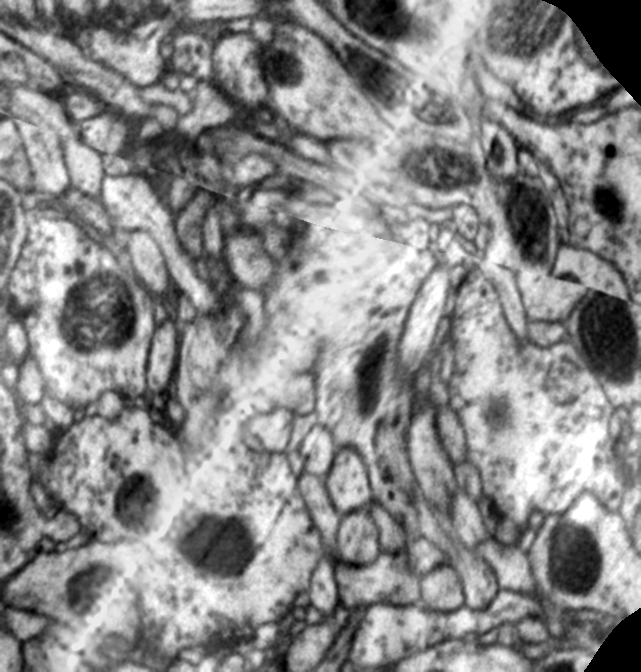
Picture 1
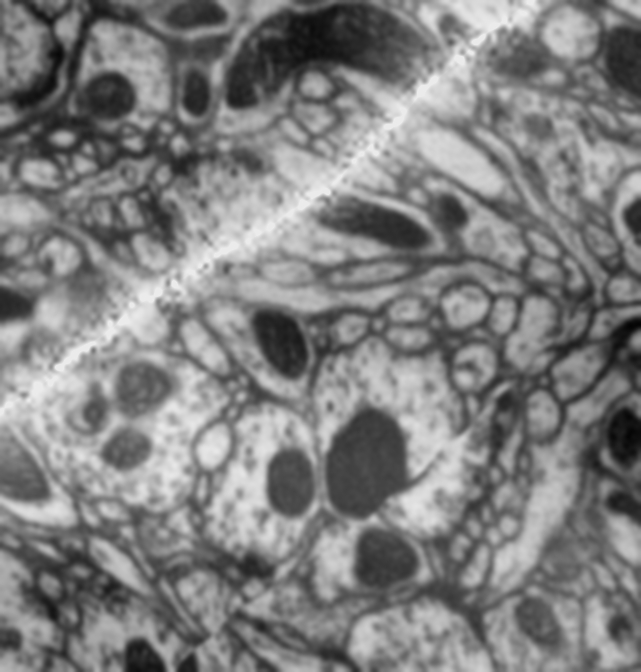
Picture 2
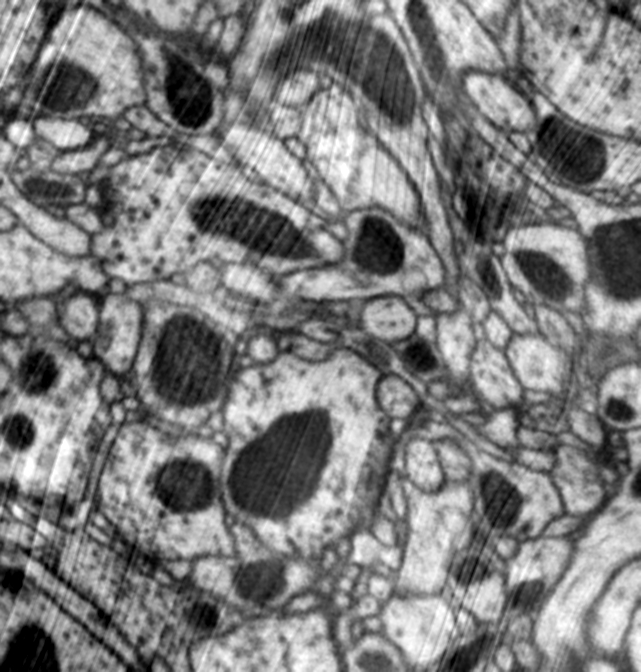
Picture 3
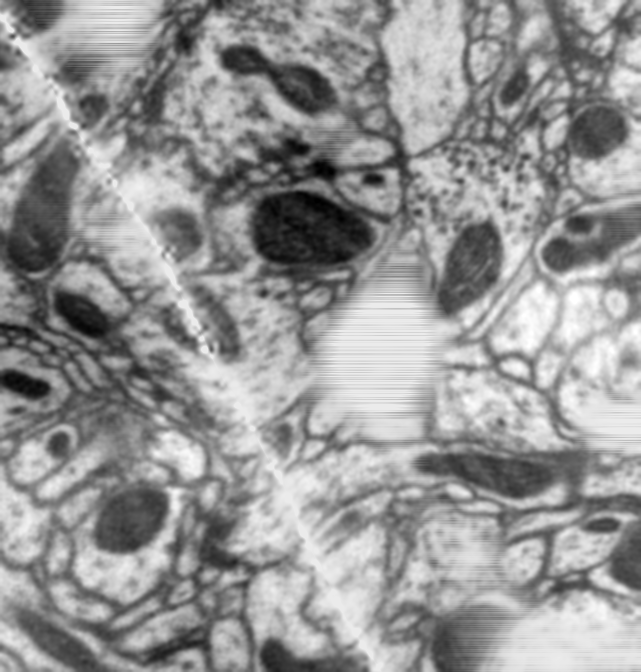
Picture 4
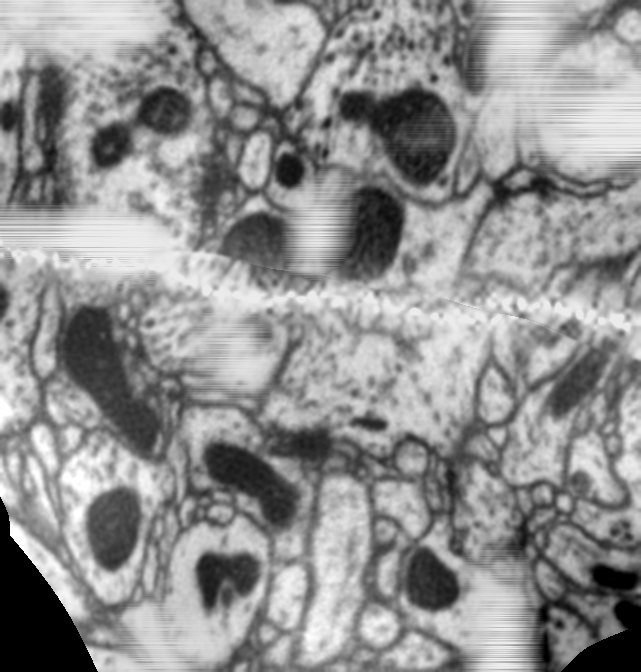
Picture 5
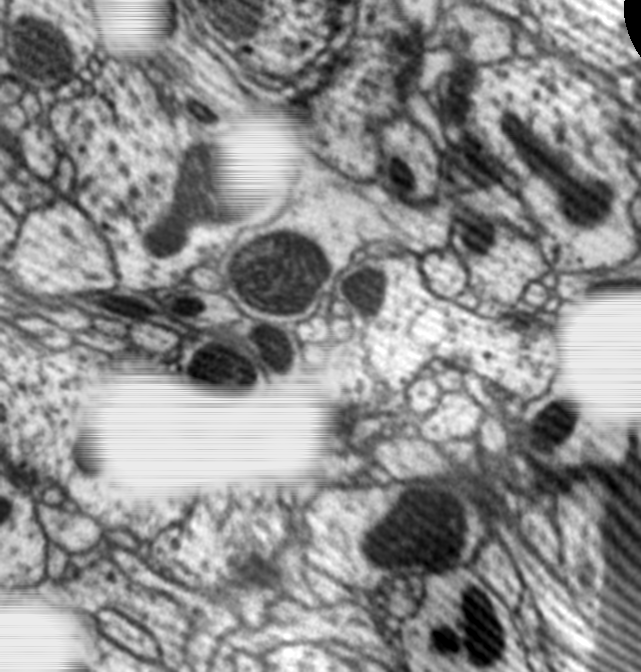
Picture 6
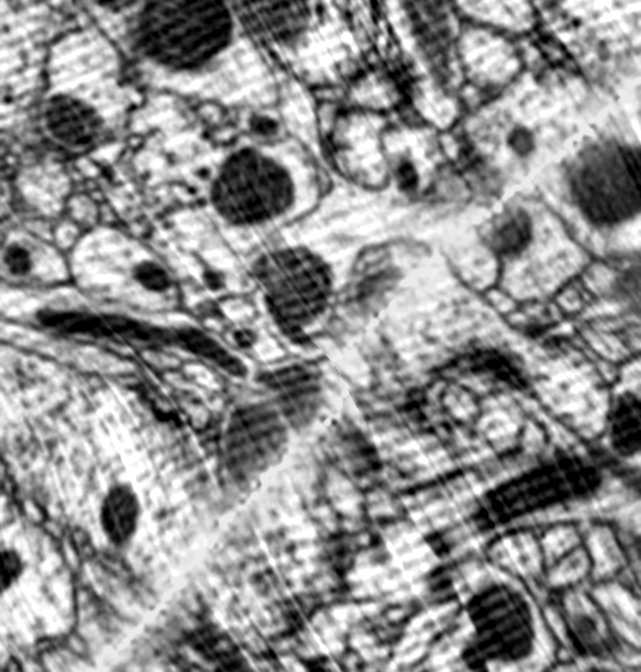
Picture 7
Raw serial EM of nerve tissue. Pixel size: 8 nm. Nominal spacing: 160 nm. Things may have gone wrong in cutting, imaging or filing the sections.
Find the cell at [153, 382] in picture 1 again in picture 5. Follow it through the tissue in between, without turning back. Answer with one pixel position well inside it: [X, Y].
[292, 182]

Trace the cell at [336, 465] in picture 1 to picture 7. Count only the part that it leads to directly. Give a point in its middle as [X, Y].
[476, 264]

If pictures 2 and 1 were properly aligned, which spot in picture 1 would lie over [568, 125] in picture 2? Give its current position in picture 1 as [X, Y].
[587, 409]

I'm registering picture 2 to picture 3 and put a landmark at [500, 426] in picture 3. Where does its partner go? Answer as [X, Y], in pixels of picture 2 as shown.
[621, 338]

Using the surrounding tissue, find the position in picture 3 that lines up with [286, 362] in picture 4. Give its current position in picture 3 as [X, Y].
[336, 361]

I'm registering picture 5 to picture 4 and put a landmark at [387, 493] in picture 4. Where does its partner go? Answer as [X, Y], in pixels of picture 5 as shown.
[575, 425]

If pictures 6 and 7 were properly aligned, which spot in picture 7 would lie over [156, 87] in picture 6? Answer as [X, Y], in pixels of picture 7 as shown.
[203, 108]

